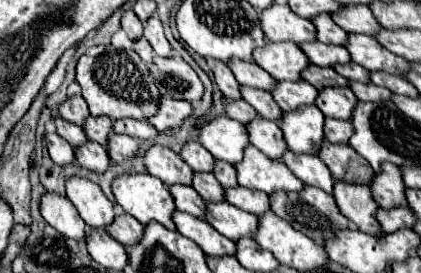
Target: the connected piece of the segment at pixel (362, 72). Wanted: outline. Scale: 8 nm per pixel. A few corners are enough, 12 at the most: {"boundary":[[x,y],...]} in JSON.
{"boundary":[[356,63],[334,67],[348,81],[370,83],[370,73]]}

